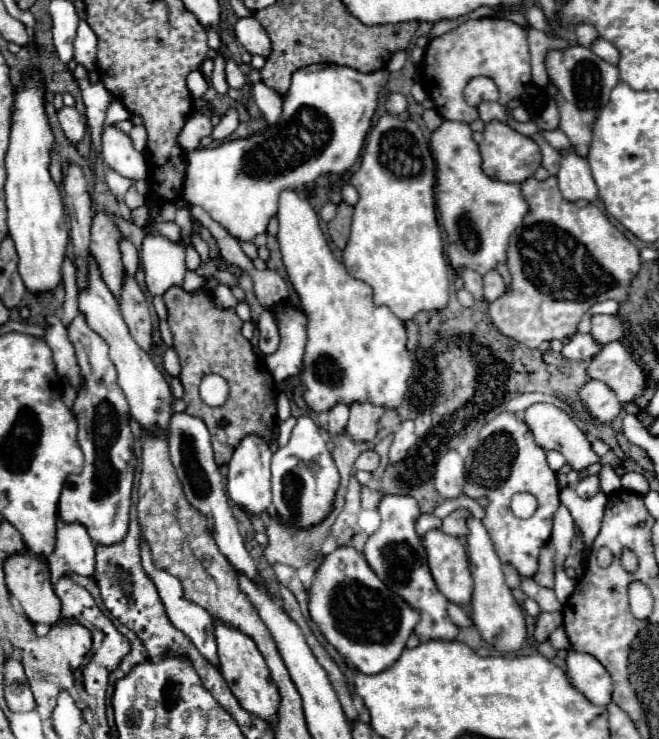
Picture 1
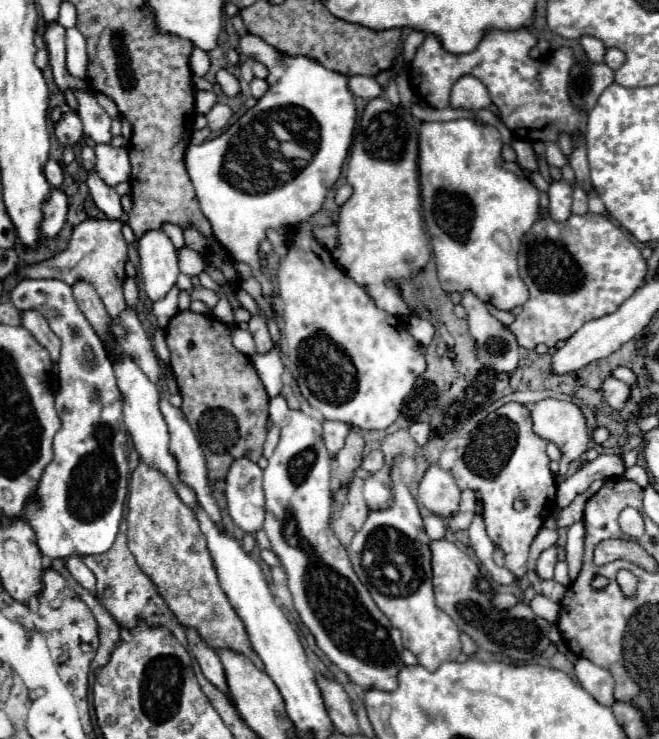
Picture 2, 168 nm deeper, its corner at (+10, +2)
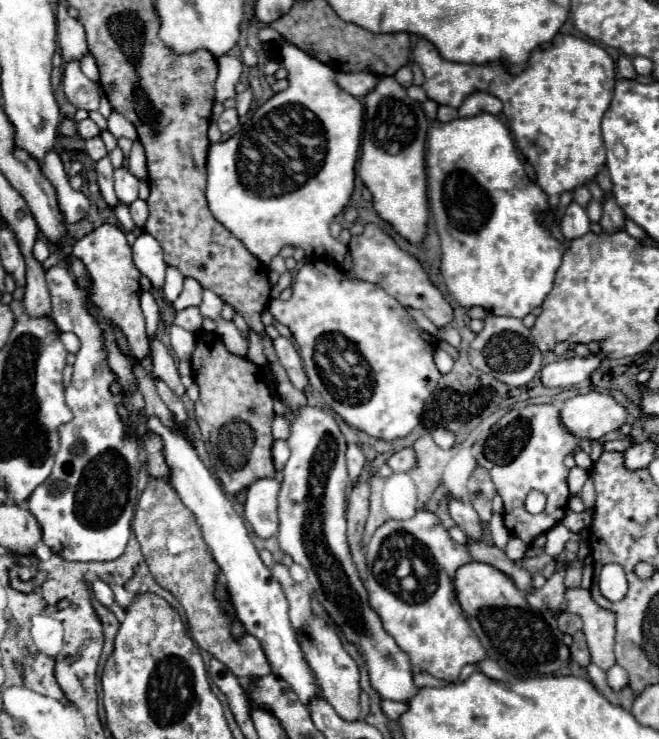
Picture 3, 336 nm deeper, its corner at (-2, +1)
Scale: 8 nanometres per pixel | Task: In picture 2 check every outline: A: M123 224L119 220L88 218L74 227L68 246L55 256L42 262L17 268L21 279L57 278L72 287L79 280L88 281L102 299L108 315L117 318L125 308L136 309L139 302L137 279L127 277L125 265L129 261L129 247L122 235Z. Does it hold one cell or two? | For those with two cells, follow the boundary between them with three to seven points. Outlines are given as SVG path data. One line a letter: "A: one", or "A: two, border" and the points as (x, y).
A: two, border (127, 277), (122, 284), (122, 294), (127, 306)

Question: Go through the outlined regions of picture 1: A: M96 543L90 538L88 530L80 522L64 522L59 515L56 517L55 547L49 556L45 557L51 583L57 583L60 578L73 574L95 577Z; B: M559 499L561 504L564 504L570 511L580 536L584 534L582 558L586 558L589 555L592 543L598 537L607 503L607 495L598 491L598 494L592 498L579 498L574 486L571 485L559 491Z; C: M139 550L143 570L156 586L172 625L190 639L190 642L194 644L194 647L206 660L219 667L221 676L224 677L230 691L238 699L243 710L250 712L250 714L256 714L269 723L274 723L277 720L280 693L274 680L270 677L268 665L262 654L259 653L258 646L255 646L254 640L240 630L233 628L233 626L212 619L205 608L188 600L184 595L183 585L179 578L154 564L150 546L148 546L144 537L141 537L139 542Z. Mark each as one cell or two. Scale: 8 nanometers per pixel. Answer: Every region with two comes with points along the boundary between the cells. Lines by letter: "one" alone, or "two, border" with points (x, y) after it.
A: one
B: one
C: two, border (214, 619), (212, 631), (216, 642), (216, 655), (219, 666)

